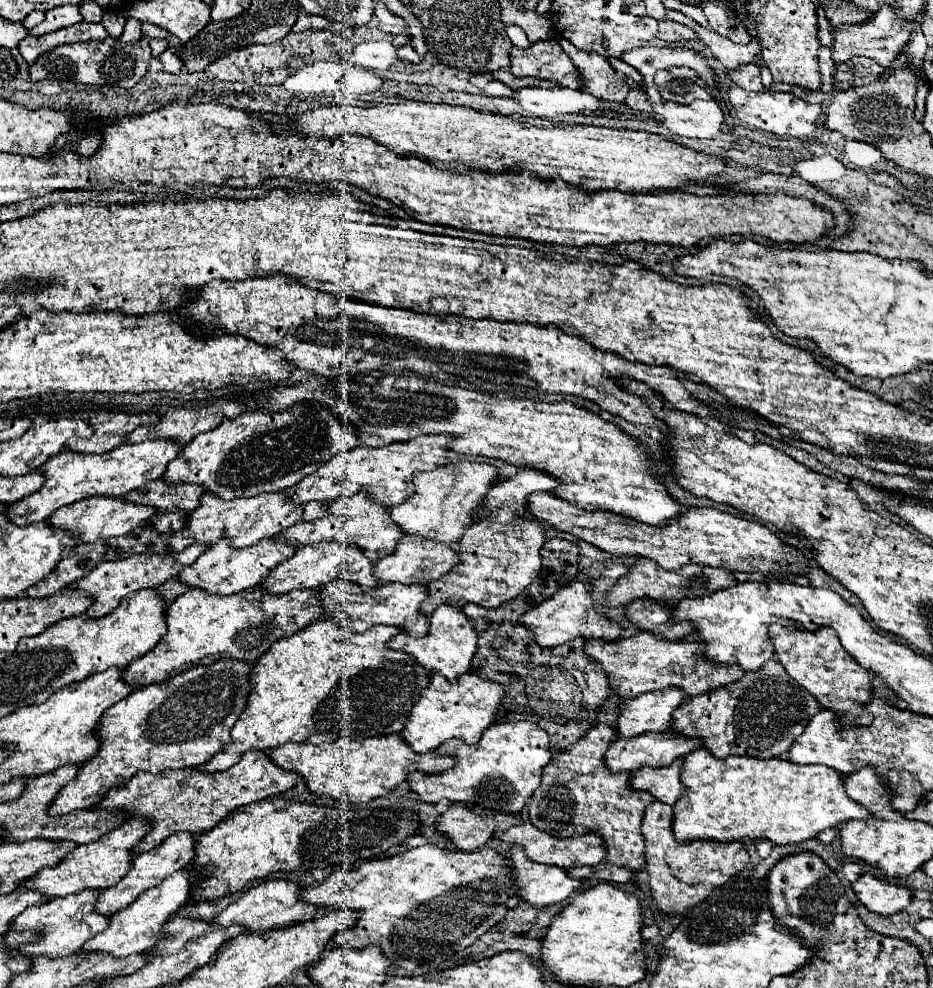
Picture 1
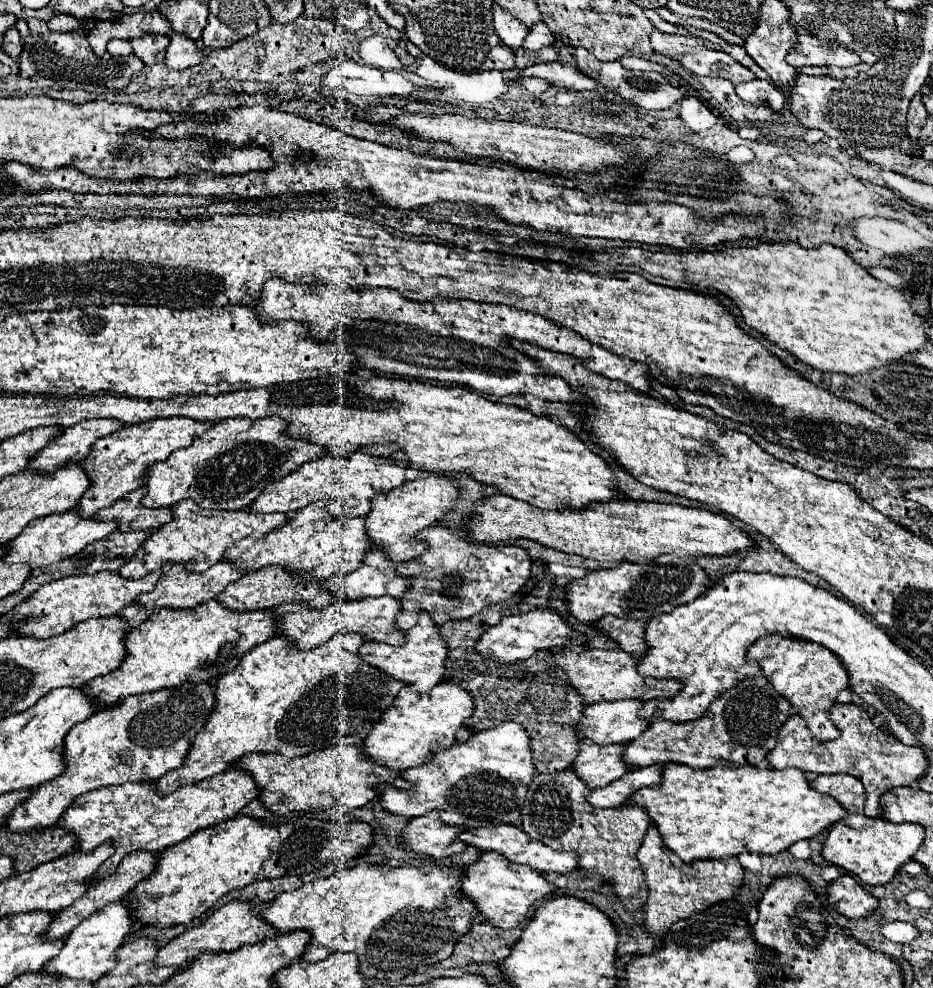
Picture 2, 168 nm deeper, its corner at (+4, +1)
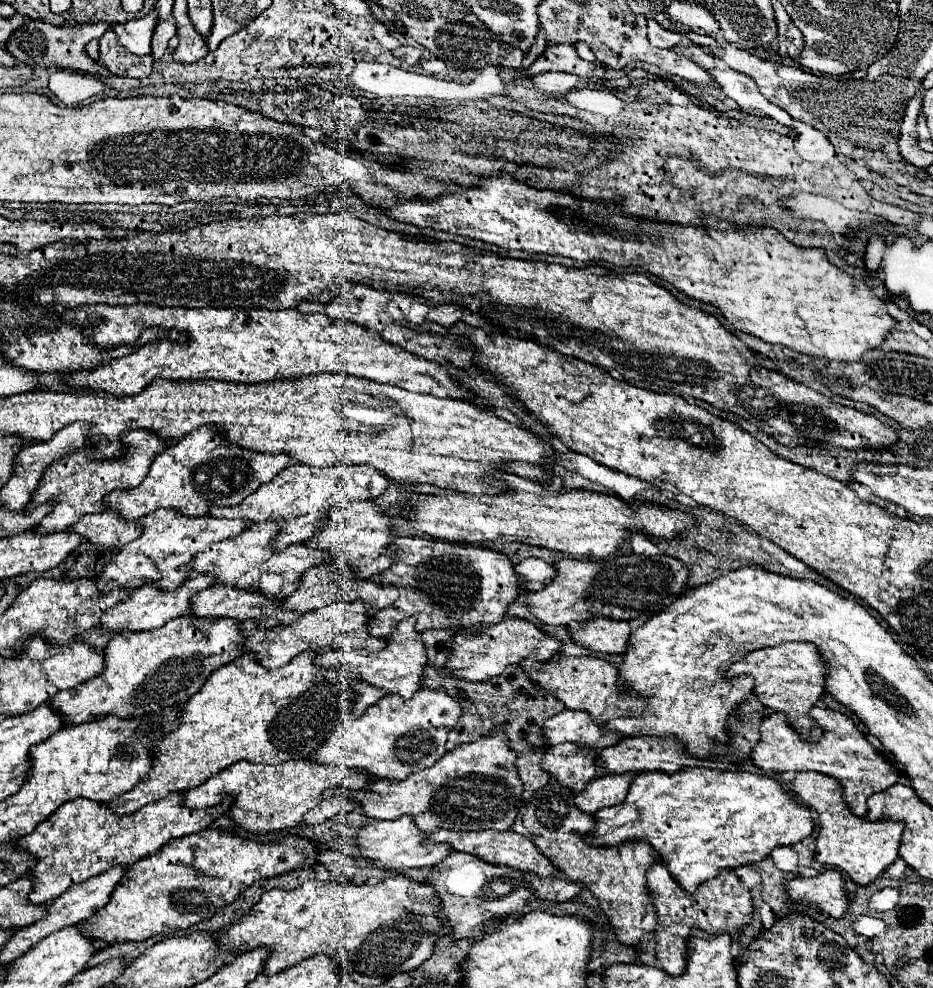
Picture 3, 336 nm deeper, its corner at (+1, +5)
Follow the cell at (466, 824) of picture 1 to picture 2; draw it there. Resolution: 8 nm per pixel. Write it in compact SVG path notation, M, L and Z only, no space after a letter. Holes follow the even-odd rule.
M428 812L408 822L408 826L402 832L402 842L408 850L416 852L418 856L448 858L458 852L464 852L466 844L462 840L456 840L456 836L464 830L466 828L444 824L438 812Z

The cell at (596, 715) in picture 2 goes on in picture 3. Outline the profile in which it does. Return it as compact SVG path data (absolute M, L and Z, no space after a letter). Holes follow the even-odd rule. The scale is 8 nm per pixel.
M563 710L551 716L543 724L543 736L549 746L571 742L577 748L593 748L603 750L619 742L617 732L607 732L603 726L595 724L587 712L579 710Z

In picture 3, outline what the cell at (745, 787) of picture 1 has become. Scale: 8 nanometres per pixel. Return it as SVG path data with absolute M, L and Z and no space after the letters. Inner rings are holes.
M687 766L675 774L643 772L631 780L625 802L603 808L595 814L595 828L587 834L591 846L619 846L629 840L645 840L659 854L677 884L693 894L699 884L715 878L721 870L735 870L739 866L755 864L769 856L777 846L791 846L813 832L813 812L799 806L775 780L737 770L711 770Z

